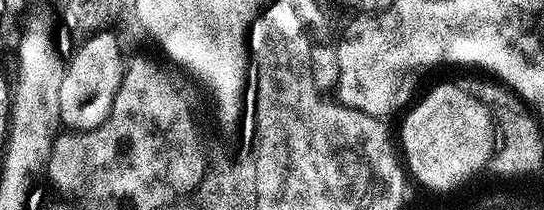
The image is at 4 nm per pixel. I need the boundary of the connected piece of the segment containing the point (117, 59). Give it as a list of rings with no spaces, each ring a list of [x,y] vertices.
[[[111,31],[95,33],[84,40],[80,49],[66,62],[61,82],[59,118],[68,130],[92,129],[111,115],[113,99],[123,82],[125,56]]]

